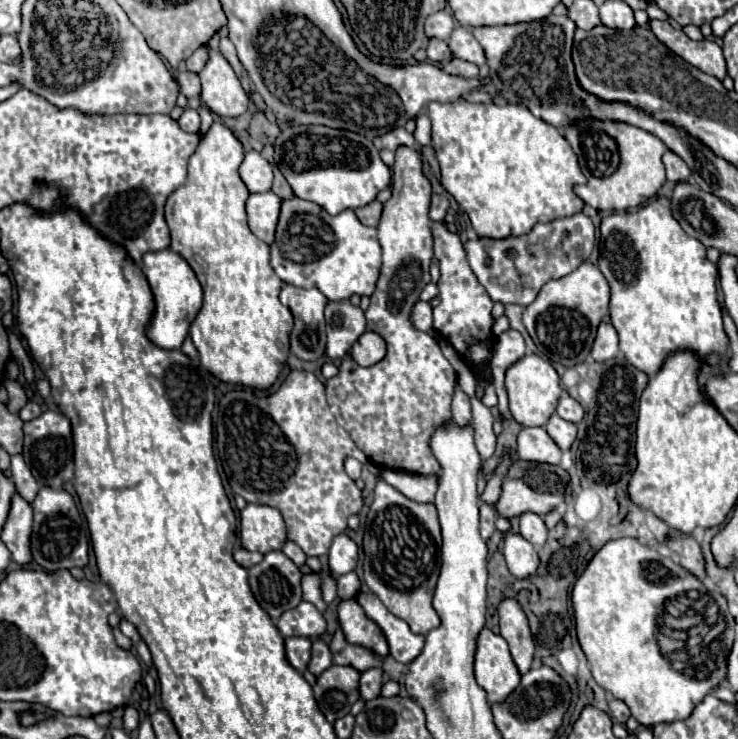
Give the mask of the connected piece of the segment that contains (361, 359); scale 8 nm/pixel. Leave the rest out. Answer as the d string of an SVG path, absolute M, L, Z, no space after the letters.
M366 331L350 349L350 355L352 359L362 365L362 367L370 367L378 361L384 359L386 355L386 341L378 335L378 333L372 333L372 331Z

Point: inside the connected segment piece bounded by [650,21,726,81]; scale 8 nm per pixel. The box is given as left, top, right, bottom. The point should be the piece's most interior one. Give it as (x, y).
(705, 55)

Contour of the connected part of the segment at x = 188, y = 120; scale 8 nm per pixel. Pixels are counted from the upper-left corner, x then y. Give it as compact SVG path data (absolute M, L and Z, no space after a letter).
M184 109L184 113L178 119L178 123L188 133L198 133L200 131L200 115L198 115L196 109Z

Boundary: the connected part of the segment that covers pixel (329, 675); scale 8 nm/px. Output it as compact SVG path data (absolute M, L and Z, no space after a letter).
M332 665L314 683L314 697L322 715L334 723L350 713L350 707L360 699L358 693L360 673L352 667Z

